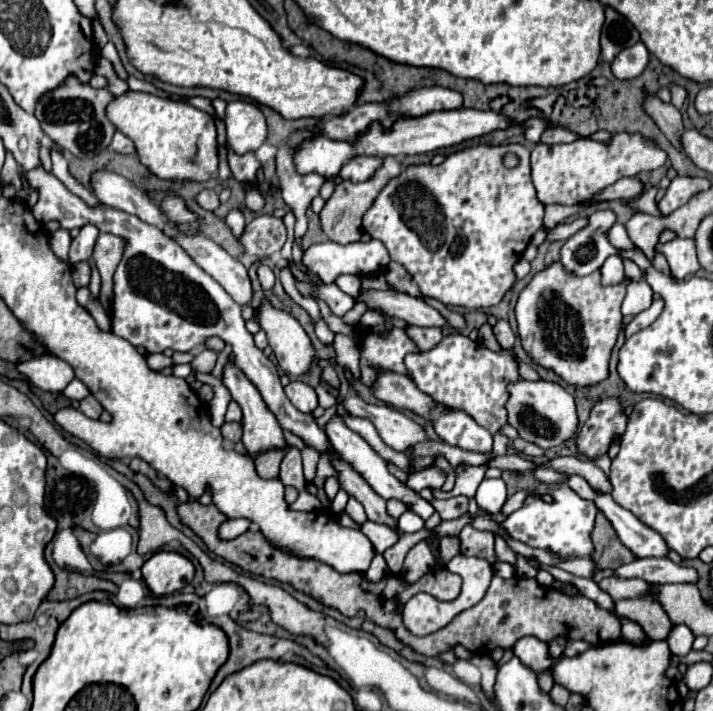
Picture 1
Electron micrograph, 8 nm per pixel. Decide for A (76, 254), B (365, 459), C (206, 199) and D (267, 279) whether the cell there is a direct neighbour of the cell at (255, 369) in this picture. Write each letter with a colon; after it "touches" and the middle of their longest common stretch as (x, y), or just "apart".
A: touches (92, 225)
B: touches (328, 440)
C: apart
D: apart

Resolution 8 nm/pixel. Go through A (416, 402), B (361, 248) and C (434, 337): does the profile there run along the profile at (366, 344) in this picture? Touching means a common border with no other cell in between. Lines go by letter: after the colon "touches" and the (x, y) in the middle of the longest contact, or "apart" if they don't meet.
A: touches (385, 373)
B: apart
C: touches (412, 339)

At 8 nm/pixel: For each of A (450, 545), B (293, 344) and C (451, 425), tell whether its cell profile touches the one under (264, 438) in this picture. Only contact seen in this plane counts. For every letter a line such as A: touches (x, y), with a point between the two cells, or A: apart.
A: apart
B: apart
C: apart

